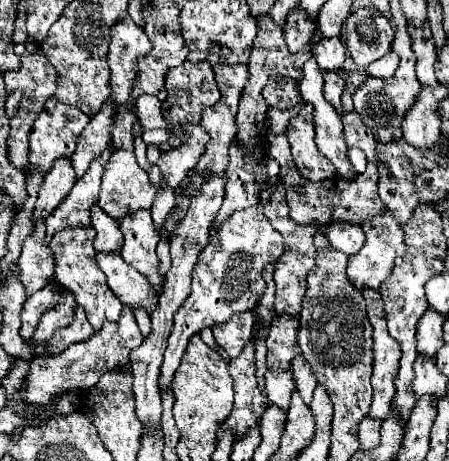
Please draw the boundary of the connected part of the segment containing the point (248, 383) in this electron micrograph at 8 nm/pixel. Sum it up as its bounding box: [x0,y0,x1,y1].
[225,340,269,436]

